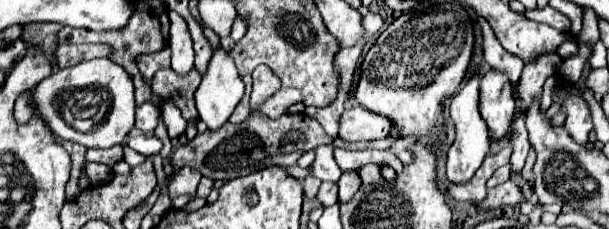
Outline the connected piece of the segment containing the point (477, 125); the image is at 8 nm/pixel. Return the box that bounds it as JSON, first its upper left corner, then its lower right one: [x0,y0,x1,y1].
[446,76,490,184]

